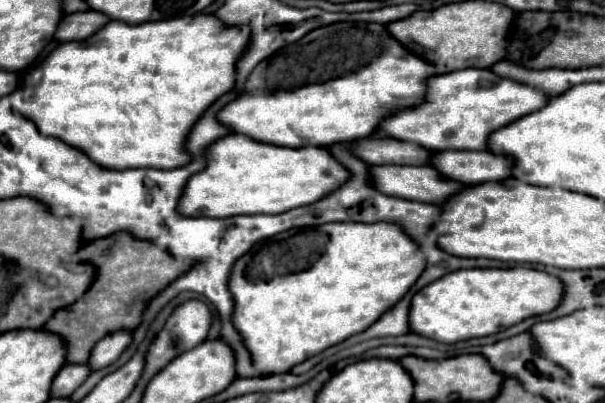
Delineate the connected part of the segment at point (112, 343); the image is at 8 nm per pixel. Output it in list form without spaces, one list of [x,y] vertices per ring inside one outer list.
[[[116,331],[114,335],[108,335],[108,337],[100,339],[94,345],[94,351],[90,353],[90,359],[86,361],[86,365],[92,371],[100,371],[100,369],[108,367],[110,363],[114,363],[120,357],[120,353],[128,347],[130,341],[132,341],[130,331]]]

